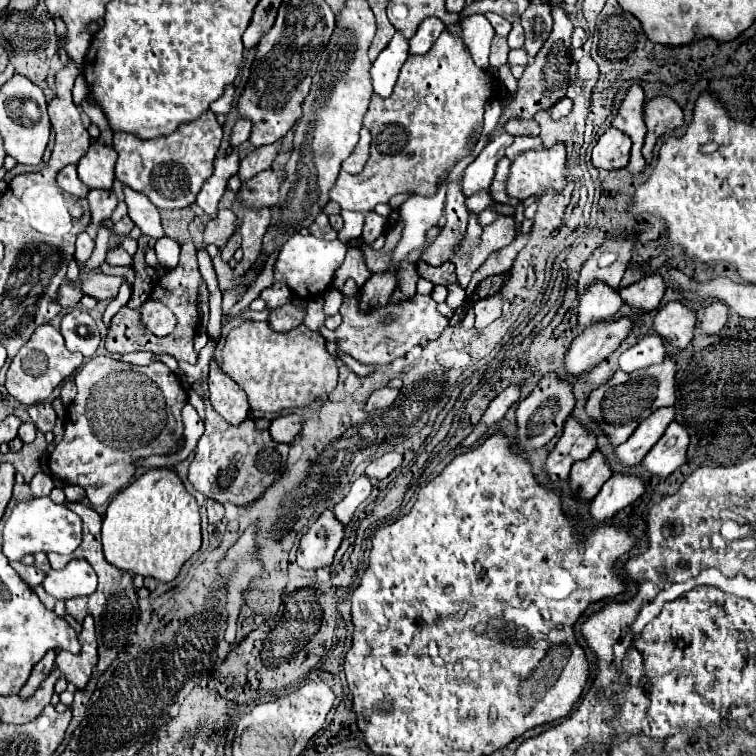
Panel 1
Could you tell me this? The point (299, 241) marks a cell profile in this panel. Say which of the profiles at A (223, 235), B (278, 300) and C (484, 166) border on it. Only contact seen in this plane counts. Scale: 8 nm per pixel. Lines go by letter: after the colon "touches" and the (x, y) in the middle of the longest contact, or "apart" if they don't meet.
A: apart
B: touches (285, 285)
C: apart

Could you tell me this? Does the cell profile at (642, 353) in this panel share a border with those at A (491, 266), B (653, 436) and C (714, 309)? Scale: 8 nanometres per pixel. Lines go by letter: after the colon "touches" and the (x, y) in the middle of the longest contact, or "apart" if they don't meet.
A: apart
B: apart
C: apart

